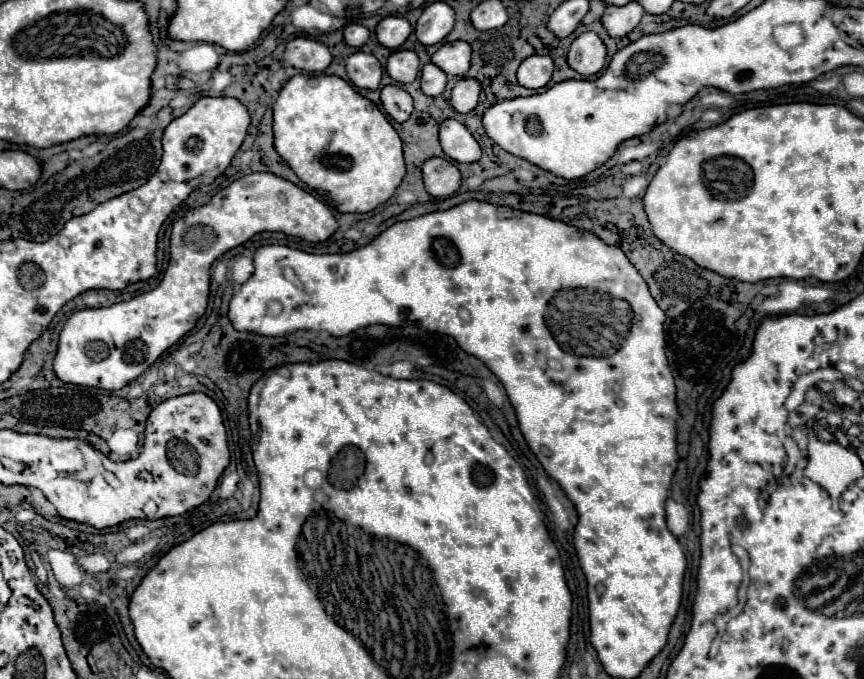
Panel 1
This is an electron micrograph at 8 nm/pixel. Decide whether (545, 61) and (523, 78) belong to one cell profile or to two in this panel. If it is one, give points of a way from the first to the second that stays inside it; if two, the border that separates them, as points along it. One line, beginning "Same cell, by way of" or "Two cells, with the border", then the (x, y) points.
Same cell, by way of (528, 64)

